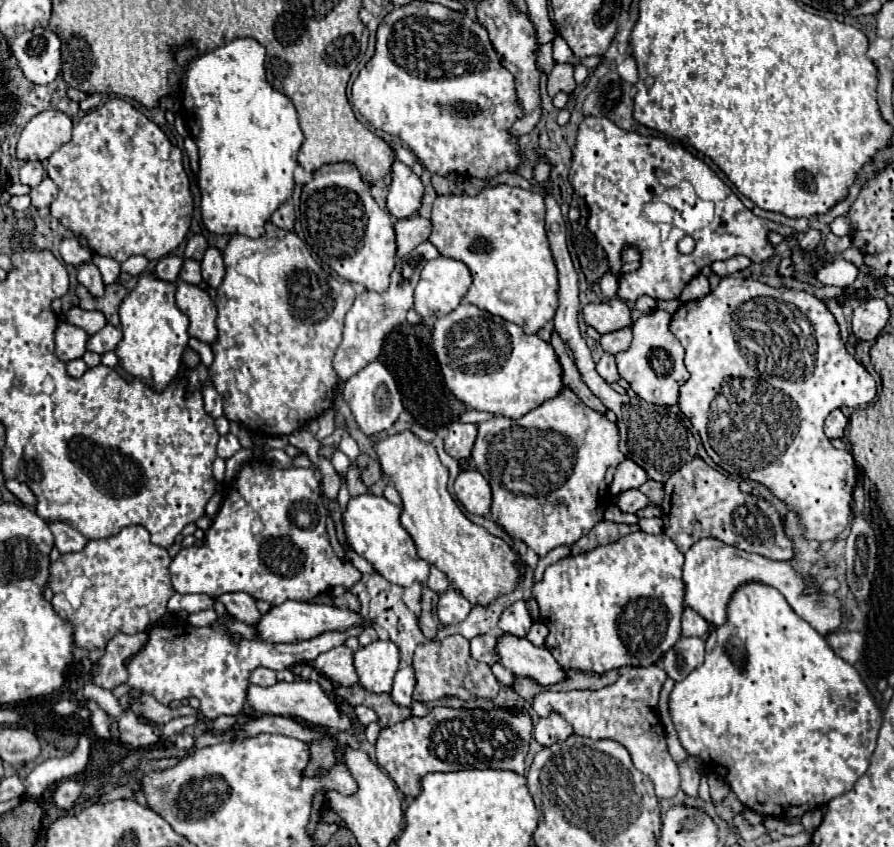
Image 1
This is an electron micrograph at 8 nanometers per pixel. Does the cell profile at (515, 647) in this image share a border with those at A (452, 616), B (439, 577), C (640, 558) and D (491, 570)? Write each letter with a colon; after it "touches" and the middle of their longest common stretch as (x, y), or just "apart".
A: apart
B: apart
C: touches (553, 657)
D: apart

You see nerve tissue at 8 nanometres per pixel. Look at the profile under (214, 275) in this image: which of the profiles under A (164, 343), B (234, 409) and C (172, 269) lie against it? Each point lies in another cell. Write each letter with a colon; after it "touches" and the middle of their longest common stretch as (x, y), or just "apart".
A: apart
B: touches (224, 270)
C: apart

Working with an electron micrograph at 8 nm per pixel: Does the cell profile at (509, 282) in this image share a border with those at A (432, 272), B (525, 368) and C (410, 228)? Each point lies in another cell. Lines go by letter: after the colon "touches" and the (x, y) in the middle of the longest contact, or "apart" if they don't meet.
A: touches (466, 266)
B: touches (500, 317)
C: touches (431, 228)

